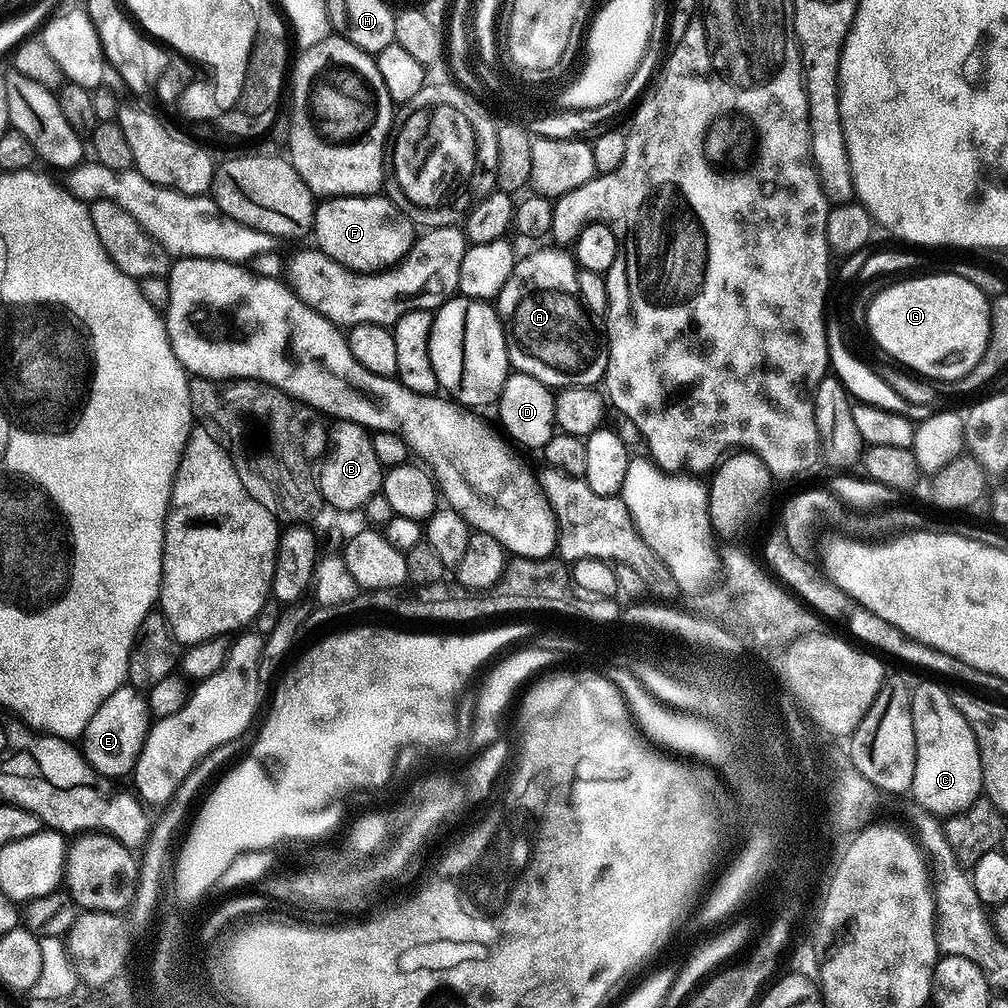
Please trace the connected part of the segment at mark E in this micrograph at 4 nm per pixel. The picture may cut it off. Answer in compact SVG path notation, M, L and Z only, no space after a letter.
M131 686L114 690L114 694L94 710L90 722L84 727L82 756L99 776L127 777L149 727L150 716L141 693Z

